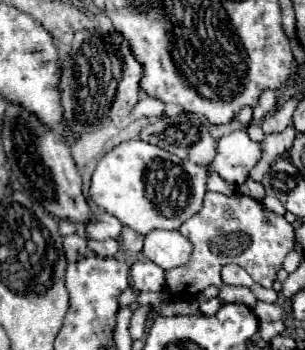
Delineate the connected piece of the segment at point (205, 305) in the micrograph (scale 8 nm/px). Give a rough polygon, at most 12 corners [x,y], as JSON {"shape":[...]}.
{"shape":[[198,296],[196,304],[206,316],[214,316],[220,308],[220,300],[204,300]]}

